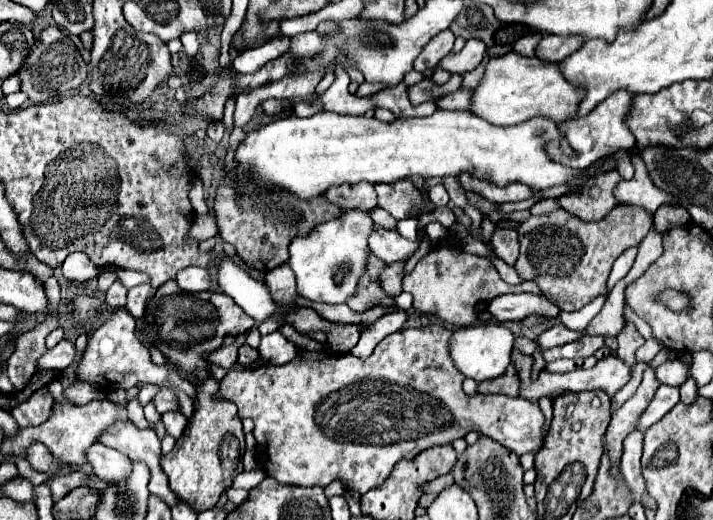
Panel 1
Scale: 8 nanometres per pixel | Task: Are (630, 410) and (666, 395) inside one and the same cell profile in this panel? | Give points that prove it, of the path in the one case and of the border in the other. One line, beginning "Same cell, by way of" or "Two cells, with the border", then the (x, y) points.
Two cells, with the border (634, 431), (636, 419), (639, 419), (639, 416), (647, 409), (647, 406), (654, 398), (657, 388), (661, 385)

